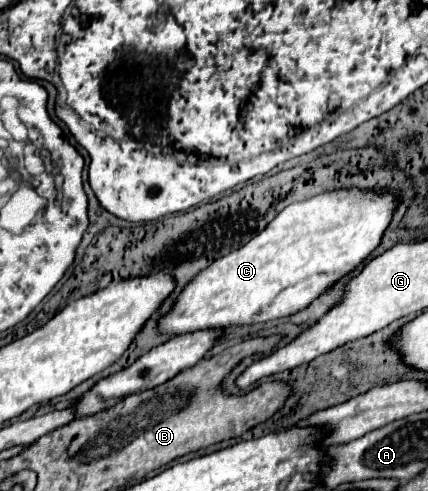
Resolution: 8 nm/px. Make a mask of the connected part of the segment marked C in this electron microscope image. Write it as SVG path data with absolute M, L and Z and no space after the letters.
M348 188L286 206L248 244L196 274L176 296L172 308L158 318L158 332L172 338L196 330L230 330L302 310L380 244L396 204L390 192Z

